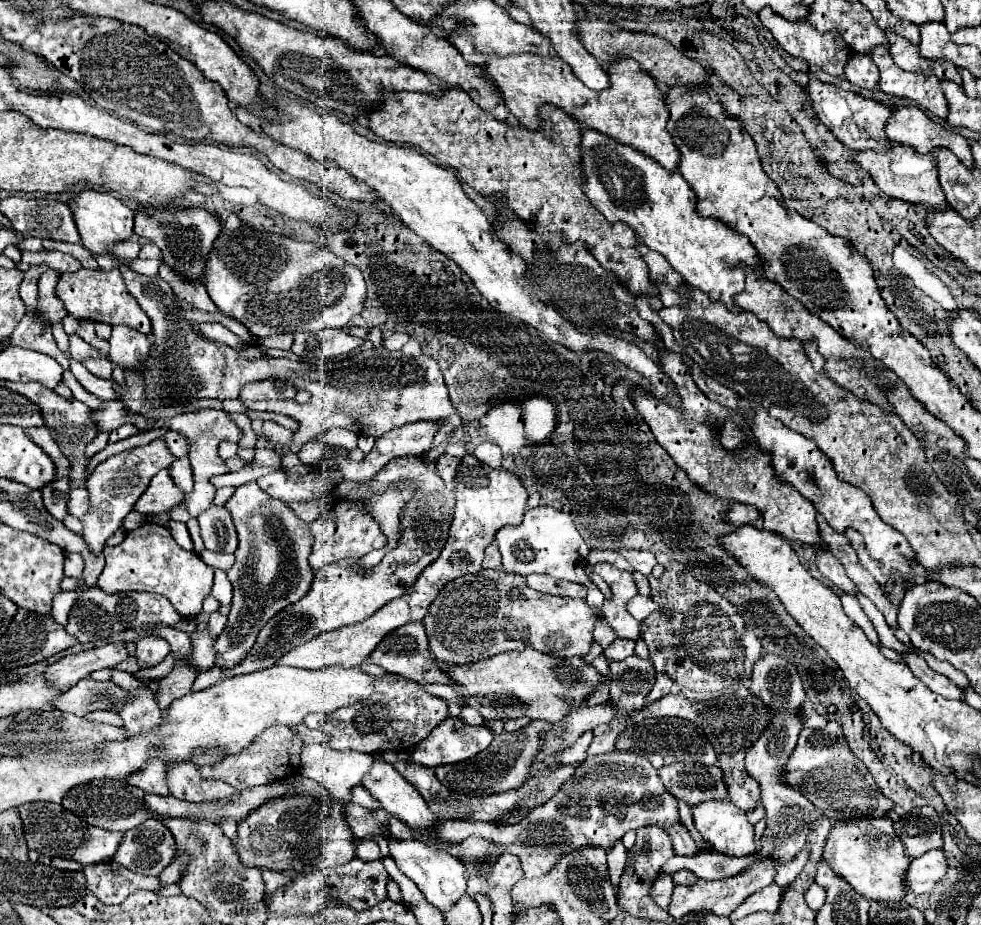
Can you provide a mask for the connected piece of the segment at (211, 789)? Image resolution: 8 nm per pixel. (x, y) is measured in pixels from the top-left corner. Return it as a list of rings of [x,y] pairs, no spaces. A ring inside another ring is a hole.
[[[178,763],[166,767],[170,793],[176,799],[192,803],[208,803],[220,799],[232,799],[238,791],[224,781],[204,781],[194,763]]]

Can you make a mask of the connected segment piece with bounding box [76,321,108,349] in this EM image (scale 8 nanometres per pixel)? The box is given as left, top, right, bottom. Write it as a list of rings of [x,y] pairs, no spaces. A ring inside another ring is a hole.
[[[92,321],[82,323],[82,325],[78,327],[76,335],[80,335],[86,343],[90,343],[90,345],[94,345],[94,347],[98,347],[98,349],[102,349],[102,345],[108,345],[106,339],[100,339],[100,337],[96,335],[96,331],[94,331],[94,323],[92,323]]]

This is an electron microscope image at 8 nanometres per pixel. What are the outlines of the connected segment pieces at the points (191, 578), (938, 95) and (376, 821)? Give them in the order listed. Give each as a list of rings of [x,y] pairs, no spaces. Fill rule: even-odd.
[[[142,525],[134,531],[130,531],[120,545],[106,547],[104,557],[106,557],[106,565],[104,565],[104,571],[100,573],[100,587],[104,591],[108,591],[108,593],[118,593],[118,591],[152,591],[152,593],[160,593],[160,595],[168,597],[170,603],[174,605],[174,609],[178,611],[178,615],[186,617],[186,619],[192,619],[202,611],[202,601],[212,589],[214,569],[208,567],[194,551],[180,549],[166,527],[152,525],[152,531],[150,531],[148,525]]]
[[[884,45],[872,49],[870,59],[876,63],[880,71],[878,87],[882,91],[896,97],[908,97],[916,101],[916,105],[920,105],[924,111],[930,111],[940,119],[946,119],[948,103],[938,85],[938,77],[932,77],[932,73],[906,73],[892,61]]]
[[[342,803],[344,815],[348,821],[348,827],[352,829],[352,835],[362,839],[370,835],[380,835],[380,825],[388,825],[388,813],[384,809],[378,809],[376,813],[368,813],[368,809],[356,805],[356,803]]]

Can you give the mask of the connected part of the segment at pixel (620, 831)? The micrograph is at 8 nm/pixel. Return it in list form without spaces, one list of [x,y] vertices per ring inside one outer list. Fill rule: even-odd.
[[[612,751],[602,755],[586,757],[576,773],[570,777],[570,787],[562,787],[550,801],[534,807],[520,823],[516,825],[496,825],[496,823],[468,823],[468,821],[438,821],[434,825],[434,837],[440,843],[452,847],[460,845],[466,837],[484,837],[488,841],[508,845],[508,851],[518,855],[524,867],[526,877],[540,877],[550,871],[550,867],[560,859],[562,853],[570,847],[584,845],[602,845],[610,847],[618,841],[628,829],[638,829],[640,825],[664,827],[672,835],[676,853],[692,853],[696,857],[698,845],[690,833],[678,821],[678,801],[672,793],[666,791],[660,781],[654,765],[628,751]],[[650,815],[650,823],[644,825],[644,817]]]

